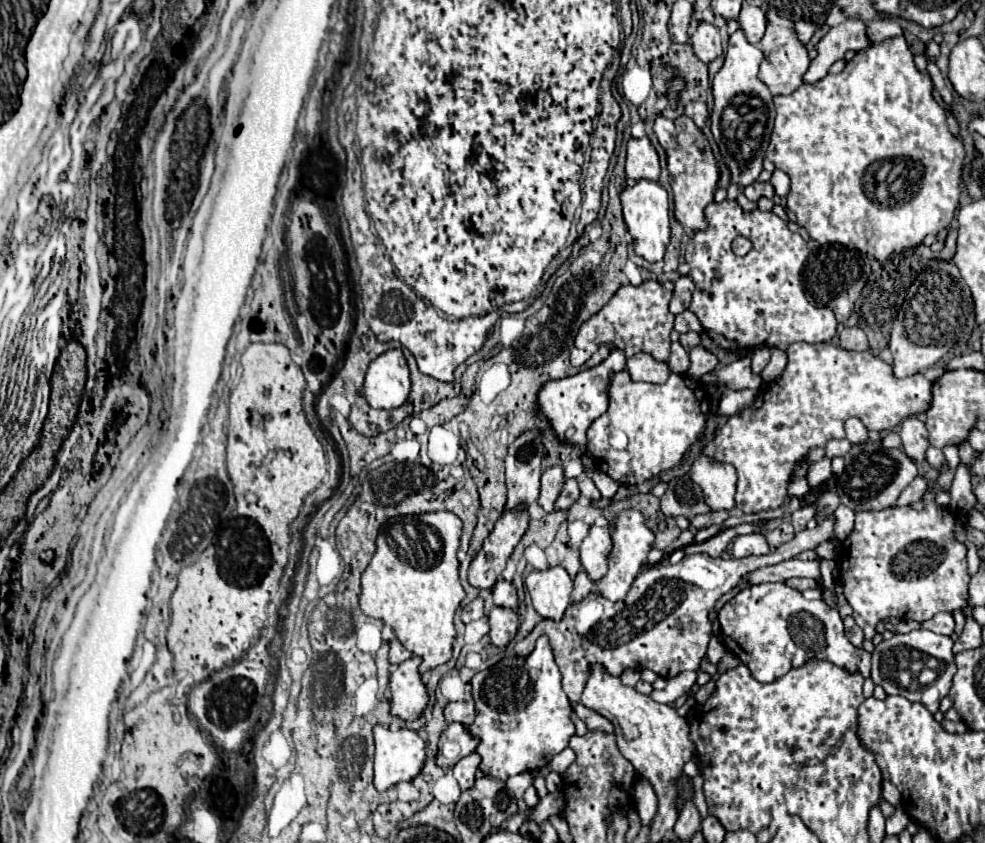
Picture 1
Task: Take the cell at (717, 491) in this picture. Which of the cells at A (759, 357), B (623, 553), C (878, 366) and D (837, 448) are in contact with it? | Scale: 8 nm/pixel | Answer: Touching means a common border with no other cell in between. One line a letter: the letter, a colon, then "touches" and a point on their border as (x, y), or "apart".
A: apart
B: apart
C: touches (733, 469)
D: apart

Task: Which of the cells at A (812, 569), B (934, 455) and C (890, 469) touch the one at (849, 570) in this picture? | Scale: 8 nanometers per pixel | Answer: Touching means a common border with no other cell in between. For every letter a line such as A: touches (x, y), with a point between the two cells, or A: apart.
A: apart
B: touches (944, 457)
C: touches (875, 510)

